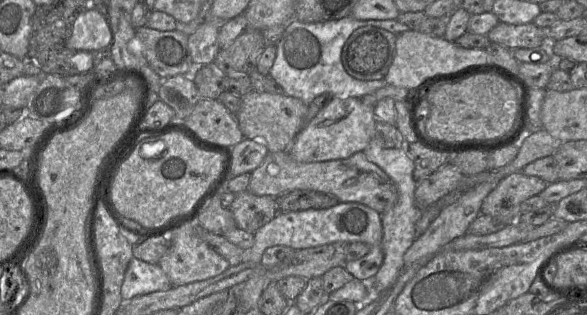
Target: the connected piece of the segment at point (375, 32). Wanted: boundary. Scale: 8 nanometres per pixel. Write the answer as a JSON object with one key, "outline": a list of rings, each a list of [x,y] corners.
{"outline":[[[374,26],[356,29],[341,53],[346,72],[361,81],[382,80],[395,56],[397,35]]]}

